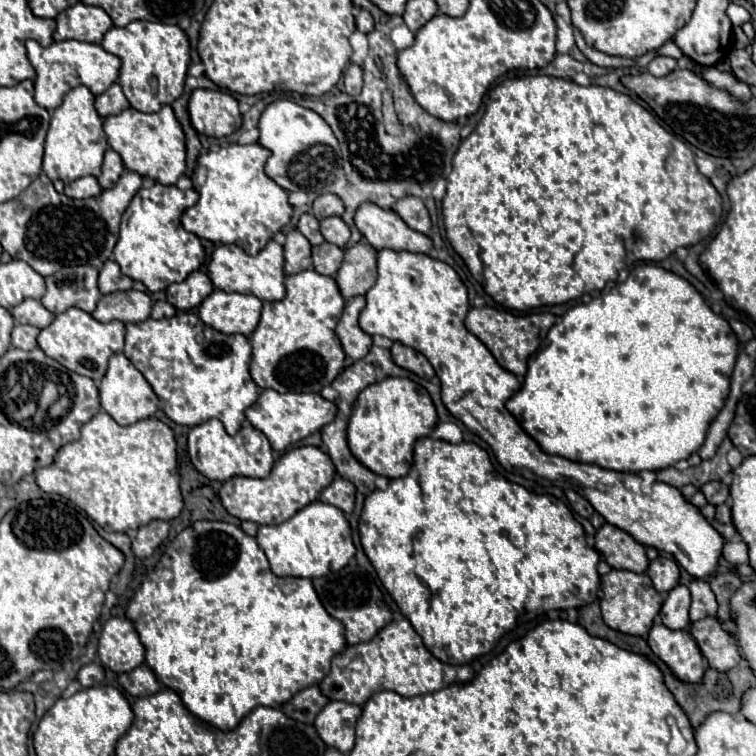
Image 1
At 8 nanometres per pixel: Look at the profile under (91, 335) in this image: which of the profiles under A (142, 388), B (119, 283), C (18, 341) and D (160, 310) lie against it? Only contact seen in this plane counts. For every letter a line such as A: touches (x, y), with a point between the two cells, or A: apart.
A: touches (107, 366)
B: apart
C: touches (36, 337)
D: apart

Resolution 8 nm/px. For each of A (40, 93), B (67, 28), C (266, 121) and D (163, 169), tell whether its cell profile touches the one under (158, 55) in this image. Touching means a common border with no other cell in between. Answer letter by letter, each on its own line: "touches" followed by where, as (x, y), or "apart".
A: touches (115, 55)
B: touches (105, 33)
C: apart
D: touches (149, 113)

